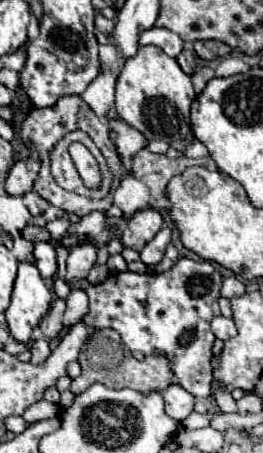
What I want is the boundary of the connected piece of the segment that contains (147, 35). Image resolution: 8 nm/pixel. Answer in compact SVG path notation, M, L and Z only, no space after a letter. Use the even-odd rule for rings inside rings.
M152 27L140 35L140 45L156 45L160 47L168 57L178 57L178 53L184 49L184 41L166 29Z

